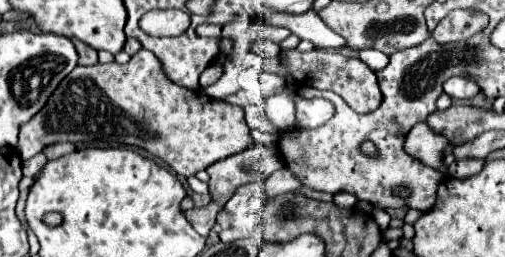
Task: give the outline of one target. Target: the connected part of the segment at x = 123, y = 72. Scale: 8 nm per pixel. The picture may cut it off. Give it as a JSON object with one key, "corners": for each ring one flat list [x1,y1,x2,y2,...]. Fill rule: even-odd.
{"corners":[[143,48,137,54,133,54,127,64,77,66,51,94,47,104,27,124,21,124,17,150,21,154,21,160,27,160,41,152,47,144,55,142,73,142,89,146,137,146,161,158,179,176,185,178,195,176,199,170,205,170,211,164,227,156,239,154,255,144,251,128,247,126,243,110,239,106,171,84,171,80,163,76,159,60]]}

